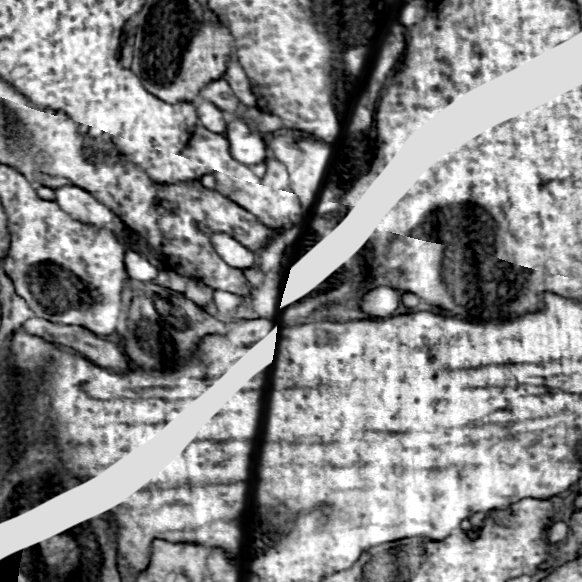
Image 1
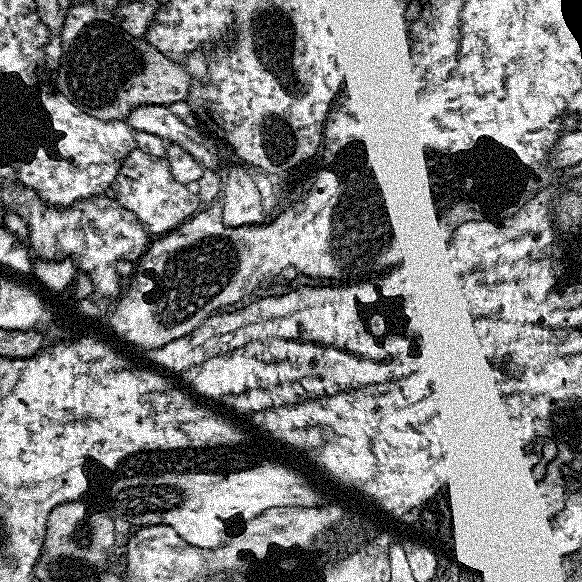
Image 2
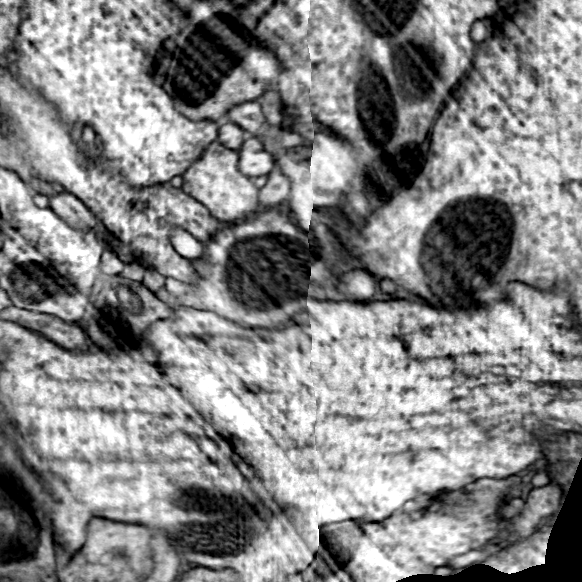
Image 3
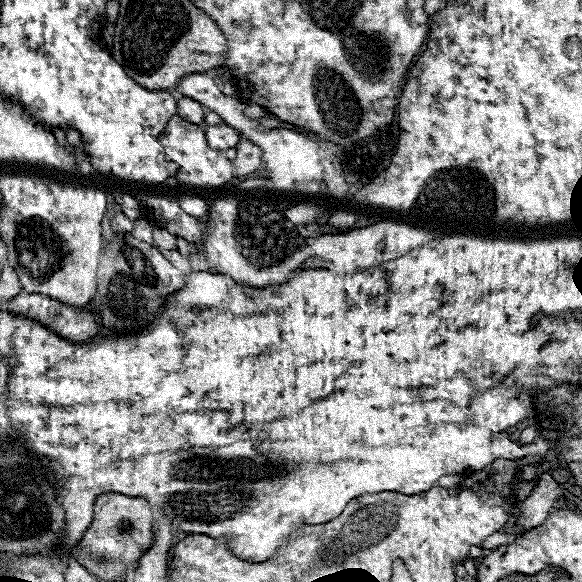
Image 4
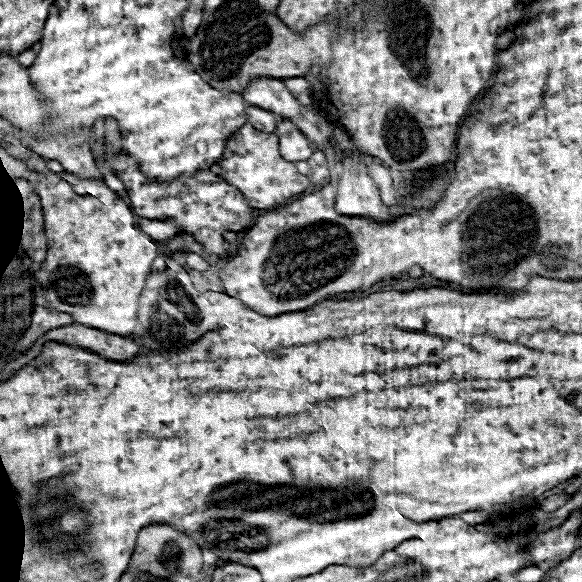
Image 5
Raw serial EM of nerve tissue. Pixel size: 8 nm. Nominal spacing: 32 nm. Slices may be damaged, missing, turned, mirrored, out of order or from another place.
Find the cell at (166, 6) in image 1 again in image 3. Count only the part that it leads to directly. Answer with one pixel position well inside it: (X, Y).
(215, 71)

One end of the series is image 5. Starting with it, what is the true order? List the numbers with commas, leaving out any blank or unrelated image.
5, 2, 4, 3, 1

